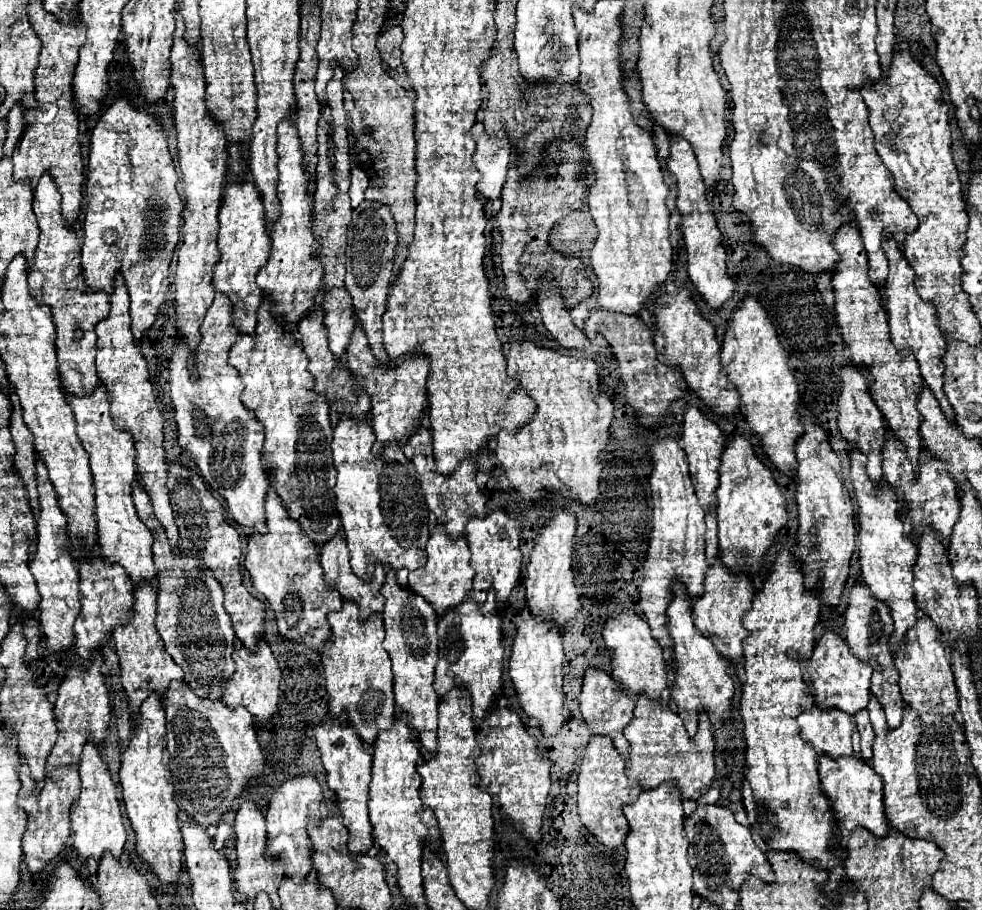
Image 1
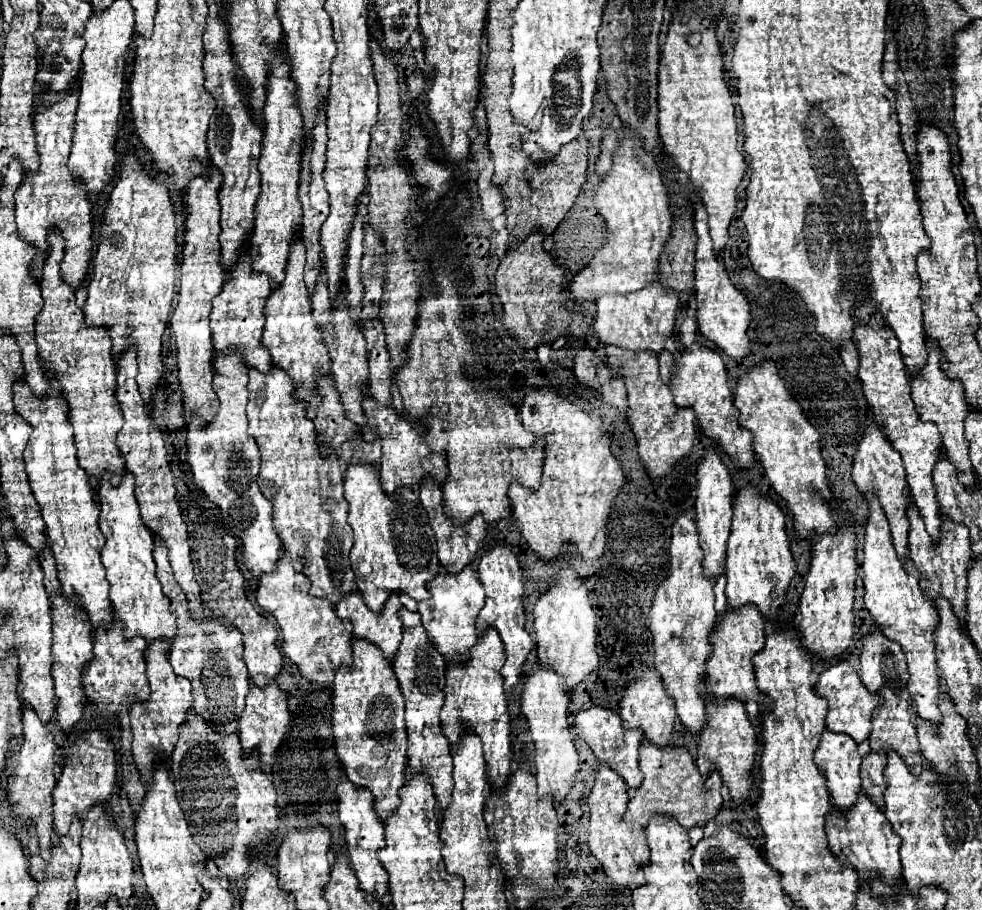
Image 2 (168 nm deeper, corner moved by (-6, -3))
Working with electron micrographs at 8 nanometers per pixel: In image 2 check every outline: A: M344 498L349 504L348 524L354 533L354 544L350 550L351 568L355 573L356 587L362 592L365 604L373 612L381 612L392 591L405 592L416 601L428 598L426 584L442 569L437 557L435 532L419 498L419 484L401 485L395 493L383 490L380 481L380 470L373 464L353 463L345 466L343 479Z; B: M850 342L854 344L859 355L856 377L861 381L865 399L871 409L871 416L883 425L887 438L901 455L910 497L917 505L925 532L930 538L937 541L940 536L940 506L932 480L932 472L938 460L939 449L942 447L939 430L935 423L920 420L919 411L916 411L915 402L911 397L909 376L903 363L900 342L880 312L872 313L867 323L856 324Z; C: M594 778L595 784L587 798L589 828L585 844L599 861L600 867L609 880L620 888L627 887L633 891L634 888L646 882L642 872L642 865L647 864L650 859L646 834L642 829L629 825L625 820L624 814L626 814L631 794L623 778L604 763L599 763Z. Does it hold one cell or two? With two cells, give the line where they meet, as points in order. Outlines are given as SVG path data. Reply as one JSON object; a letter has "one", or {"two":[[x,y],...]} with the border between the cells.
{"A":"one","B":"one","C":"one"}

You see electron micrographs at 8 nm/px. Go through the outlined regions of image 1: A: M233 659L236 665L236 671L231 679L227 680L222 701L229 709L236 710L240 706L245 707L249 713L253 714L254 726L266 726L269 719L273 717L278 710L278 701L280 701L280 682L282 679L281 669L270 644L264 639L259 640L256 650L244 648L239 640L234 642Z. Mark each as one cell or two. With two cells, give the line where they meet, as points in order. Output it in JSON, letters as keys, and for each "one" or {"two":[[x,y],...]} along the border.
{"A":"one"}

